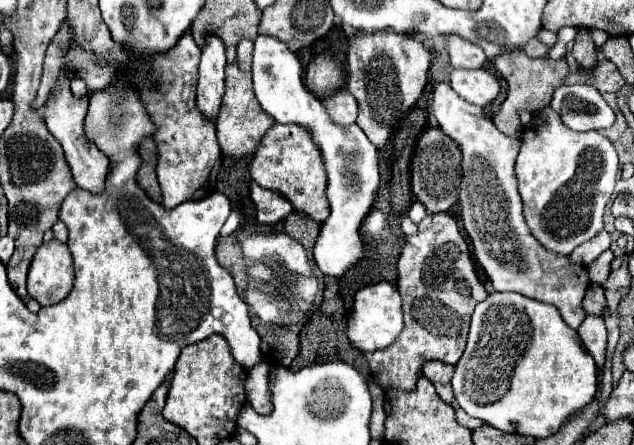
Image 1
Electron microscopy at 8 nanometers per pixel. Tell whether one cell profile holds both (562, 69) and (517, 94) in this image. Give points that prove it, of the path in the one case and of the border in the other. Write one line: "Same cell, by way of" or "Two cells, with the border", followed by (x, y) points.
Same cell, by way of (541, 84)

